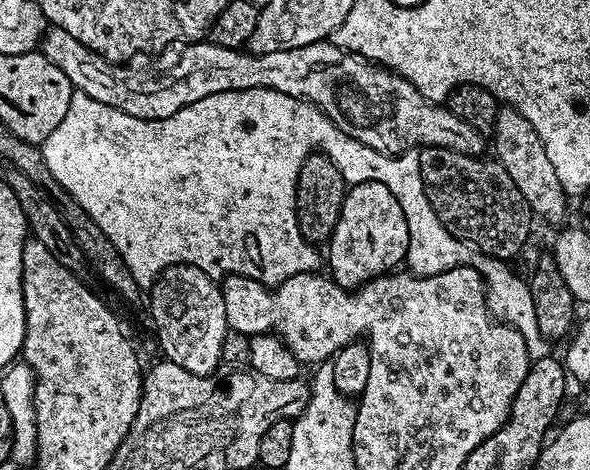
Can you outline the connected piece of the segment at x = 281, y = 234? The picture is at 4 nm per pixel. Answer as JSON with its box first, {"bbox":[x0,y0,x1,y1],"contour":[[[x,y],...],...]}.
{"bbox":[41,88,551,362],"contour":[[[247,88],[246,90],[219,92],[215,96],[207,96],[203,100],[195,100],[195,104],[187,104],[187,108],[175,112],[173,116],[167,116],[166,119],[136,119],[135,116],[127,115],[126,112],[120,111],[119,108],[99,103],[98,100],[93,100],[91,96],[85,95],[83,91],[74,89],[71,96],[71,104],[67,108],[67,116],[63,116],[59,128],[55,128],[55,132],[51,132],[51,136],[47,136],[47,140],[41,146],[41,154],[45,157],[45,163],[51,172],[51,176],[55,176],[55,180],[59,180],[59,184],[63,184],[65,191],[81,205],[83,212],[87,212],[87,216],[91,216],[91,220],[95,220],[95,224],[99,224],[99,228],[103,228],[103,232],[111,240],[111,244],[117,249],[119,256],[123,256],[123,260],[129,269],[129,275],[133,277],[138,287],[141,288],[152,287],[158,274],[162,274],[169,266],[178,266],[180,262],[200,264],[210,272],[221,270],[220,272],[225,274],[251,276],[270,288],[280,286],[281,283],[286,282],[288,278],[296,274],[316,271],[320,267],[317,266],[320,262],[322,265],[322,255],[321,258],[317,255],[318,247],[314,243],[305,241],[305,238],[300,234],[299,224],[296,222],[296,178],[299,176],[300,166],[305,158],[314,152],[320,152],[329,157],[331,162],[335,164],[335,167],[339,168],[343,180],[349,186],[357,186],[361,182],[382,182],[391,188],[393,199],[397,201],[397,205],[403,208],[405,219],[407,220],[409,247],[405,253],[405,262],[412,273],[416,275],[438,274],[439,272],[447,272],[451,268],[474,266],[481,273],[481,277],[485,279],[485,299],[489,305],[490,312],[493,313],[493,317],[499,322],[508,322],[511,328],[515,328],[520,332],[524,343],[527,344],[530,361],[534,362],[550,357],[551,350],[549,350],[549,346],[551,346],[551,342],[550,339],[541,337],[539,332],[539,323],[535,320],[535,304],[531,300],[528,281],[524,277],[519,278],[513,274],[512,268],[509,267],[512,265],[508,261],[500,258],[490,258],[488,254],[481,253],[480,250],[470,246],[462,238],[455,237],[441,223],[439,216],[433,211],[425,195],[425,185],[419,172],[417,154],[406,152],[394,156],[391,154],[381,154],[378,150],[367,148],[367,144],[347,136],[347,132],[338,130],[337,125],[318,106],[314,106],[312,102],[305,102],[302,98],[287,96],[283,92],[275,92],[267,88]]]}

